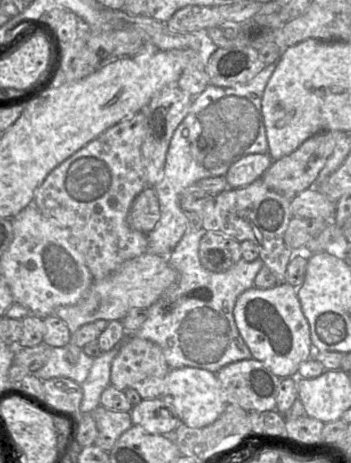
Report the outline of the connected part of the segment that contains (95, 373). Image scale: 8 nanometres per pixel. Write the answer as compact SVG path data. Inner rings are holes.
M118 346L94 358L86 380L81 384L83 399L79 413L91 413L100 406L103 391L110 386L111 365L118 353Z

